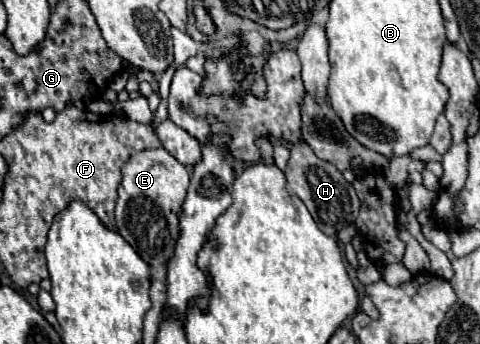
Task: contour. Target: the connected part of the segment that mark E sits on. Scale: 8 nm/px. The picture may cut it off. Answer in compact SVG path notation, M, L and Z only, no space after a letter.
M164 147L158 149L146 149L130 157L130 161L124 163L122 167L122 183L118 189L118 201L116 201L116 227L118 233L138 251L138 255L154 269L160 265L166 265L168 259L174 255L174 243L178 239L178 213L180 205L186 199L190 183L190 173L188 169L178 163Z

